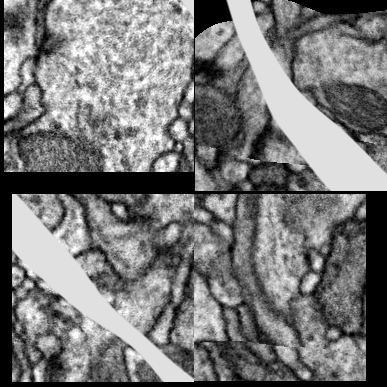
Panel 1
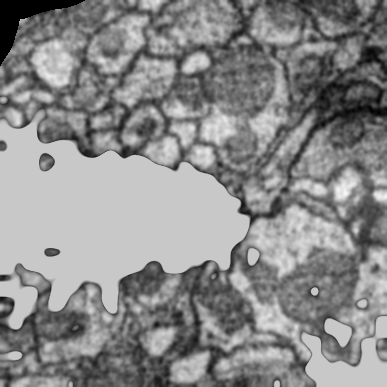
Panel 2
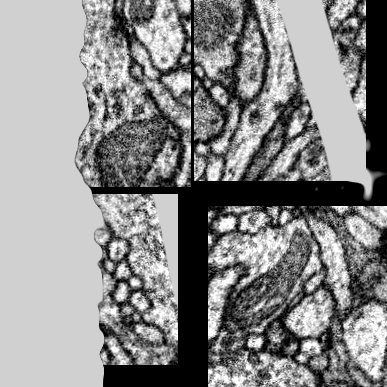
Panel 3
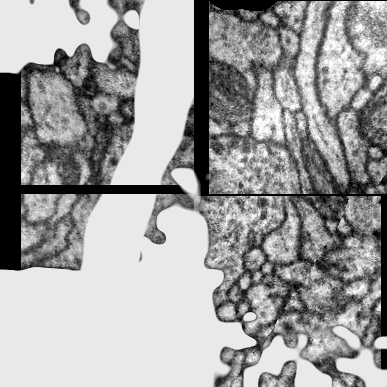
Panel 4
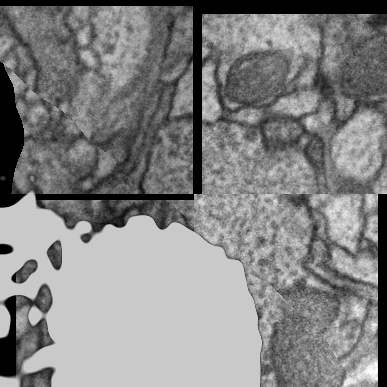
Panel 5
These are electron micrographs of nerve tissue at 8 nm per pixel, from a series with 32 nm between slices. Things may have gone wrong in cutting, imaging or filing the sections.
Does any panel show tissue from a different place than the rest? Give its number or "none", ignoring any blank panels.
2

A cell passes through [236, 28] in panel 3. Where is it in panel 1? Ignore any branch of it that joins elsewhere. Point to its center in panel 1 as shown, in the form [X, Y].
[328, 202]

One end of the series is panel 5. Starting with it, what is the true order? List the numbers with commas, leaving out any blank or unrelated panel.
5, 1, 4, 3

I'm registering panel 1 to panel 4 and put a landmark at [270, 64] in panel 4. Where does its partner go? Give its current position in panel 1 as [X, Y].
[201, 261]

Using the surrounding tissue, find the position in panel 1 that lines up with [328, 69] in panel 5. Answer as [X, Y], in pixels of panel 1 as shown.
[259, 120]

